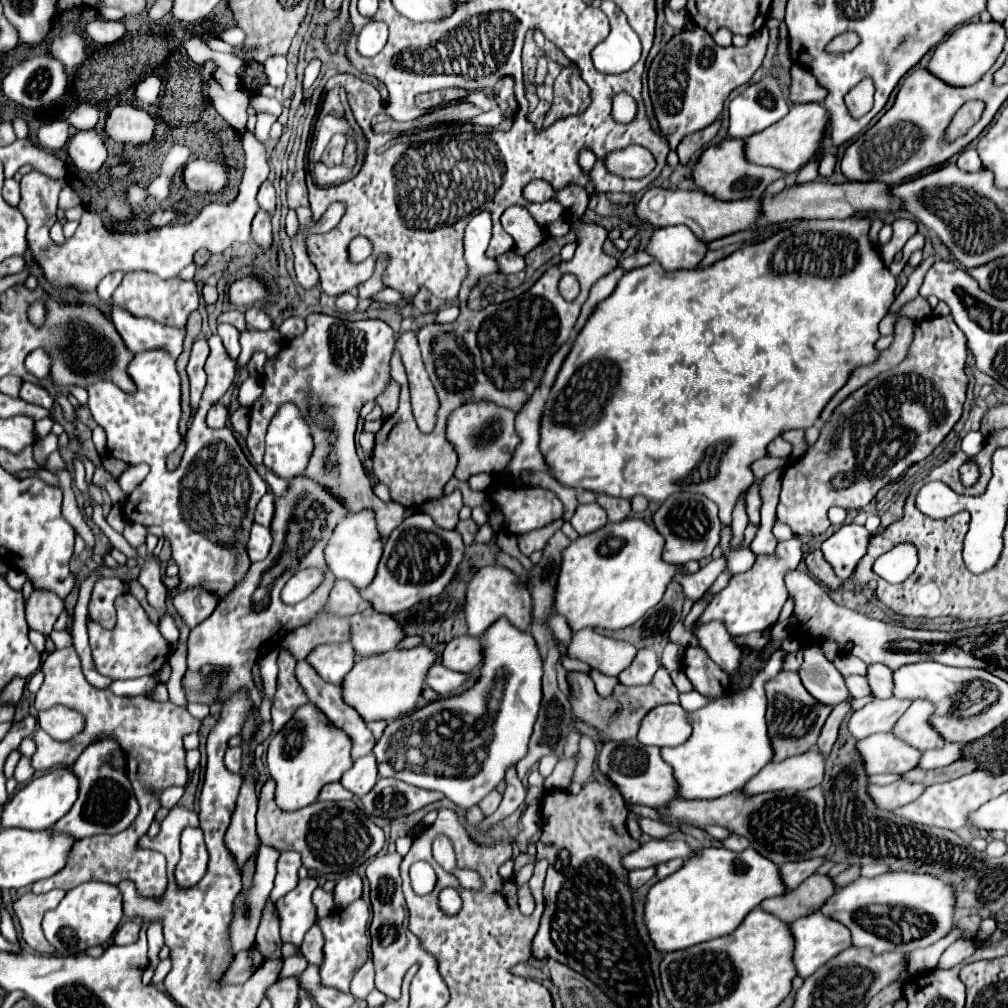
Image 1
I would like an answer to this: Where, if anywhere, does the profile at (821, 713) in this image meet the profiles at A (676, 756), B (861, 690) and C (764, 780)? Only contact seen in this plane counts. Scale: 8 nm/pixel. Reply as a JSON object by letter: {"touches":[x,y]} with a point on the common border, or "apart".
{"A":{"touches":[766,712]},"B":"apart","C":{"touches":[793,755]}}

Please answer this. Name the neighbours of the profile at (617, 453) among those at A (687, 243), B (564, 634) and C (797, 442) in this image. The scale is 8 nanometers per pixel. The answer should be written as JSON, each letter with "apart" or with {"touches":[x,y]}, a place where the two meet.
{"A":{"touches":[673,270]},"B":"apart","C":{"touches":[792,429]}}

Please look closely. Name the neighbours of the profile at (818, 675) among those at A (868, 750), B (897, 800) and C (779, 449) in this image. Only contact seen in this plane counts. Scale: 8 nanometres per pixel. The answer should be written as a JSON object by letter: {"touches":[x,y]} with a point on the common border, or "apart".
{"A":"apart","B":"apart","C":"apart"}

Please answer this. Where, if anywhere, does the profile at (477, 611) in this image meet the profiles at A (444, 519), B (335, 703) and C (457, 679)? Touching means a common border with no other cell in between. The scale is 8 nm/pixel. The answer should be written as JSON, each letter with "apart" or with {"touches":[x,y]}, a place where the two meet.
{"A":"apart","B":"apart","C":"apart"}

